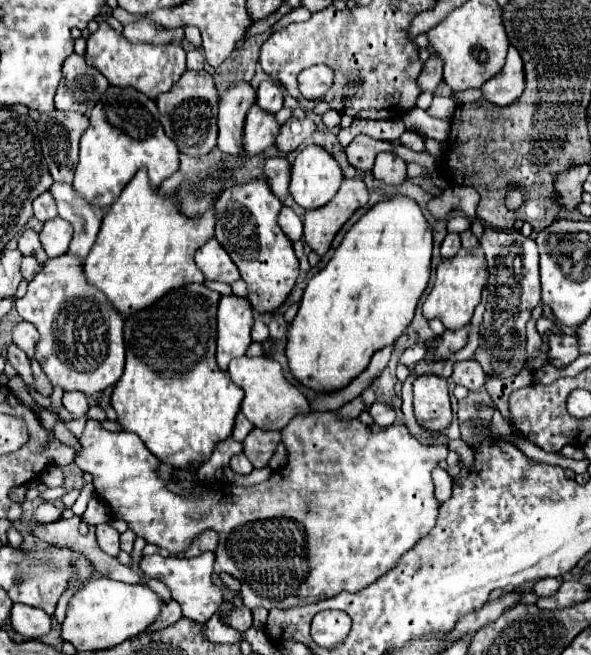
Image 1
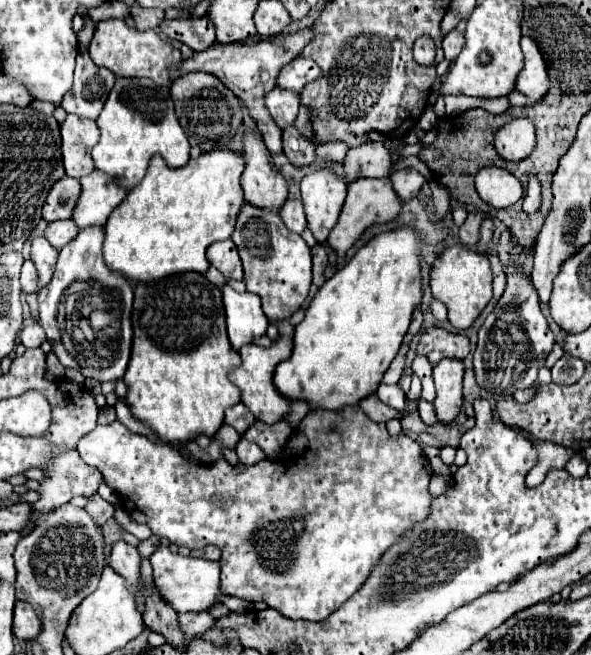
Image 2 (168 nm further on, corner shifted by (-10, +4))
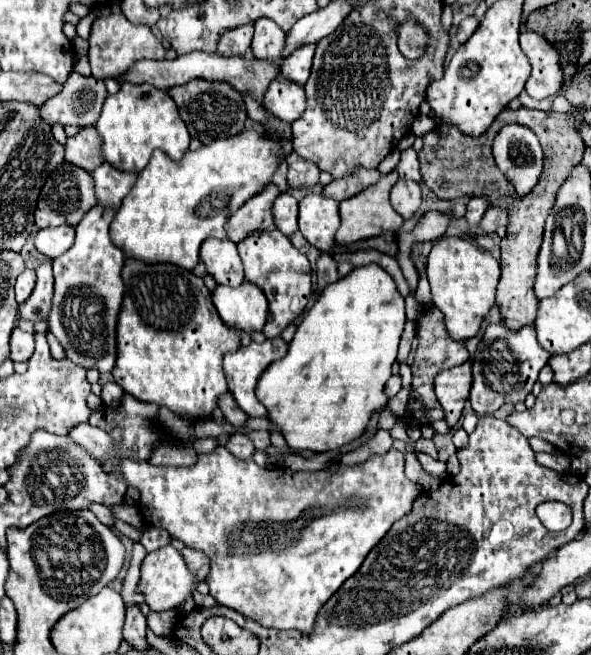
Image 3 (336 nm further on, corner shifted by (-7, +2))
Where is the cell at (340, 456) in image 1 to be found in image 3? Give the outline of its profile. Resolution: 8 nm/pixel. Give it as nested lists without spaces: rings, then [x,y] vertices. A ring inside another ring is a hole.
[[[81,423],[79,427],[75,427],[75,431],[71,431],[69,435],[77,445],[81,445],[85,449],[87,455],[91,455],[93,459],[97,459],[103,467],[105,473],[113,473],[115,469],[119,469],[119,475],[125,479],[127,487],[135,487],[141,495],[137,507],[141,509],[141,513],[147,517],[145,525],[151,527],[159,527],[165,529],[171,539],[179,539],[183,541],[187,547],[203,551],[209,559],[211,559],[211,573],[207,575],[207,585],[209,585],[209,595],[213,595],[213,599],[225,607],[231,607],[251,619],[255,619],[257,623],[263,623],[265,627],[275,627],[275,629],[299,629],[303,633],[313,631],[313,623],[317,619],[319,609],[333,597],[333,593],[351,577],[357,573],[357,569],[361,567],[363,559],[367,557],[367,553],[375,547],[375,543],[379,543],[385,533],[391,529],[391,525],[395,521],[399,521],[401,517],[405,517],[411,511],[413,501],[421,495],[421,487],[413,481],[409,481],[403,473],[403,465],[405,465],[405,455],[401,451],[397,451],[395,447],[391,447],[385,455],[371,455],[365,463],[359,465],[347,465],[343,467],[341,463],[333,463],[321,471],[293,471],[293,469],[267,469],[267,467],[259,467],[253,459],[249,461],[241,461],[235,459],[225,447],[217,447],[213,453],[207,455],[199,455],[197,463],[191,467],[165,467],[165,465],[151,465],[149,461],[135,461],[129,457],[121,455],[121,447],[115,439],[111,439],[111,435],[99,427],[93,427],[89,423]]]

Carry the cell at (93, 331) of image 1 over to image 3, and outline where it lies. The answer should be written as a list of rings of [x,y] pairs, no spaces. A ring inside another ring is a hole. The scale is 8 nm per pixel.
[[[95,207],[75,227],[77,237],[73,247],[53,261],[55,295],[47,315],[49,331],[63,345],[67,359],[85,367],[109,373],[117,361],[117,319],[123,301],[121,269],[123,253],[109,239],[109,223],[115,211],[103,215]]]

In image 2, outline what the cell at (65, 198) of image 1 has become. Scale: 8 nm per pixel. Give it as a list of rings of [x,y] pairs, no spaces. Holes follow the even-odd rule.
[[[98,169],[82,177],[80,183],[82,183],[82,195],[72,215],[74,223],[80,229],[90,225],[104,225],[114,207],[118,207],[118,203],[122,203],[122,199],[128,195],[126,189],[114,185],[114,179],[110,175]]]

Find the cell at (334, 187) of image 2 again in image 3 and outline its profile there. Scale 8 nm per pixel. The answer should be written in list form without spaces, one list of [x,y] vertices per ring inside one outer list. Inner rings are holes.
[[[317,193],[299,201],[299,231],[319,251],[327,253],[335,245],[339,223],[339,201]]]

